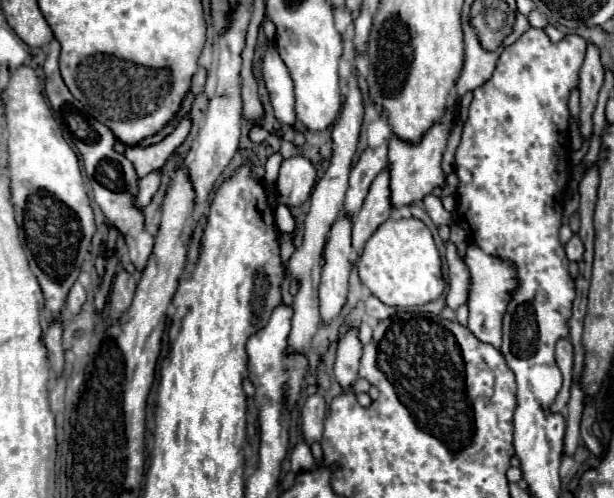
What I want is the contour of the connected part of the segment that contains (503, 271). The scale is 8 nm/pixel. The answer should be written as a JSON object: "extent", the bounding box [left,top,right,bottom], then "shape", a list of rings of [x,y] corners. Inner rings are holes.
{"extent":[464,244,518,348],"shape":[[[468,244],[466,248],[466,256],[464,262],[470,270],[470,292],[468,292],[468,310],[470,310],[470,318],[468,318],[468,330],[486,344],[492,344],[494,348],[500,348],[500,340],[502,340],[502,316],[506,312],[506,306],[512,298],[512,292],[518,286],[516,280],[516,268],[510,260],[504,260],[500,256],[490,256],[486,252],[482,252],[476,244]]]}

